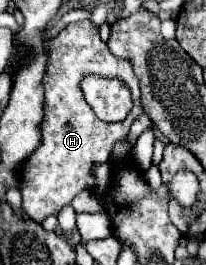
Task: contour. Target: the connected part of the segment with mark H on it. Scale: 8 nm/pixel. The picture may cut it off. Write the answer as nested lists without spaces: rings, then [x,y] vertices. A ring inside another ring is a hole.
[[[88,19],[66,25],[50,41],[50,61],[44,75],[44,121],[42,121],[42,147],[34,151],[22,171],[22,205],[28,219],[42,223],[48,215],[58,215],[62,207],[72,205],[74,197],[82,191],[96,189],[96,179],[92,169],[96,165],[108,163],[114,145],[126,139],[130,125],[142,115],[140,107],[140,87],[132,73],[132,65],[124,59],[116,59],[104,41],[100,41],[98,31]],[[98,75],[106,79],[120,79],[128,83],[132,93],[132,111],[124,121],[106,123],[96,117],[92,107],[86,103],[84,93],[78,83],[84,77]]]

